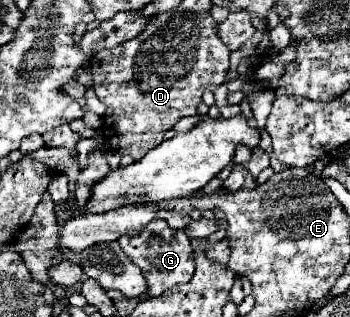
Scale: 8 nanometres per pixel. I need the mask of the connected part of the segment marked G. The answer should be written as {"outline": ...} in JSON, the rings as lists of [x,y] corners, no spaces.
{"outline":[[[163,219],[151,221],[135,237],[119,237],[119,243],[121,243],[121,249],[135,261],[135,265],[143,271],[143,275],[147,279],[149,293],[143,295],[141,299],[157,297],[163,291],[167,291],[169,287],[187,283],[193,277],[195,263],[193,263],[193,251],[191,251],[189,237],[181,229],[171,229],[167,225],[167,221],[163,221]]]}

